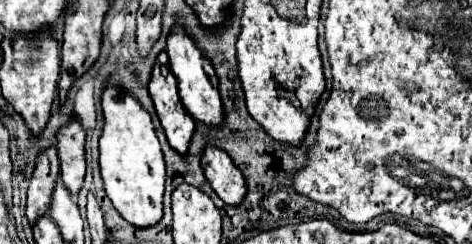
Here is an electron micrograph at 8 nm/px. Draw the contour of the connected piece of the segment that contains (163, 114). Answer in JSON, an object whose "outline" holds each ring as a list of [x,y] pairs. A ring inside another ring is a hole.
{"outline":[[[165,51],[157,57],[151,83],[149,83],[149,93],[153,97],[153,103],[155,103],[159,121],[165,129],[169,145],[177,153],[187,155],[187,149],[195,131],[195,121],[189,113],[185,113],[185,107],[177,91],[177,79],[169,69]]]}

